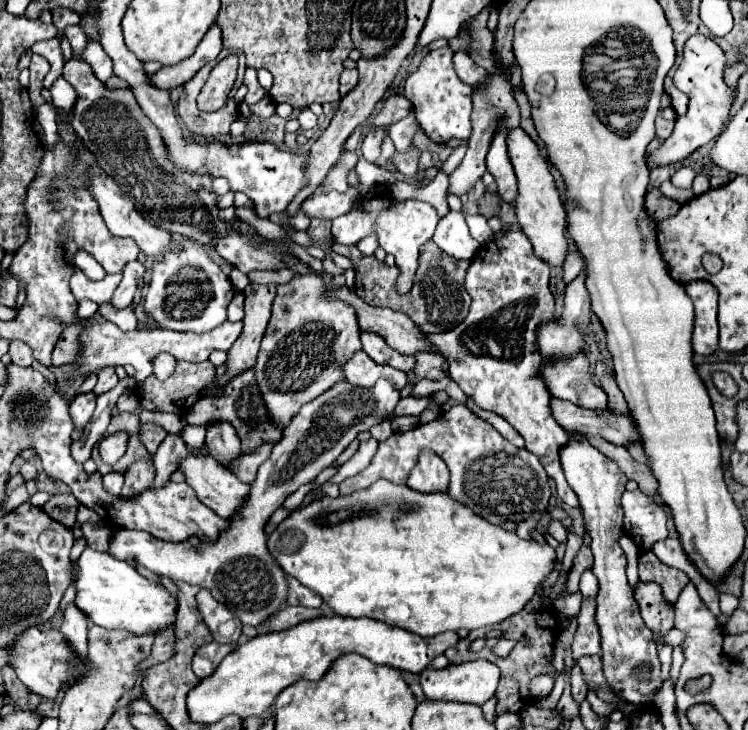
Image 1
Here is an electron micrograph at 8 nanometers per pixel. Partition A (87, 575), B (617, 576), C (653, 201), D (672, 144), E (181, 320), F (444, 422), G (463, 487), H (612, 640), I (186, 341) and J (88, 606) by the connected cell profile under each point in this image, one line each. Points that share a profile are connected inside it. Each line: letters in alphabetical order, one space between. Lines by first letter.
A J
B H
C
D
E
F G
I

